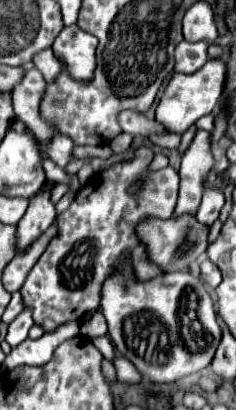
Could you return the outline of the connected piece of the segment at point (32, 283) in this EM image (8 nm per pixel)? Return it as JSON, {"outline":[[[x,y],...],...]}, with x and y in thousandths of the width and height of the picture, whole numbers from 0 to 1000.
{"outline":[[[581,359],[572,368],[581,378],[547,398],[479,398],[479,407],[403,422],[360,461],[326,471],[301,505],[242,524],[250,568],[216,583],[89,700],[97,744],[131,749],[140,783],[191,807],[225,807],[284,783],[343,783],[360,763],[419,754],[428,700],[487,661],[513,617],[547,617],[555,661],[581,685],[631,685],[674,671],[665,651],[623,637],[614,607],[581,593],[572,549],[597,529],[725,529],[758,466],[758,427],[733,407],[699,407],[640,422],[589,471],[538,471],[564,437],[623,422],[614,412],[657,378],[640,359]]]}

